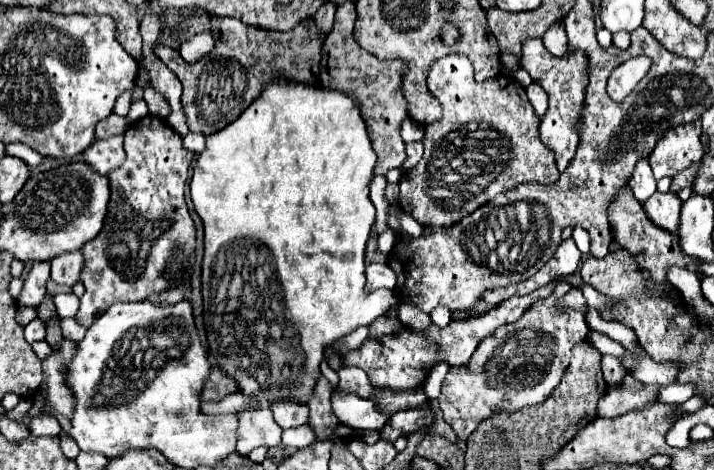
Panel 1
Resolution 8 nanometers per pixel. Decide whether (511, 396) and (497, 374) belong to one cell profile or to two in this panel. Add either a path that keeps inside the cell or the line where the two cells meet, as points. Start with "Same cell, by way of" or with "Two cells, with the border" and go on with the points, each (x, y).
Same cell, by way of (503, 386)

